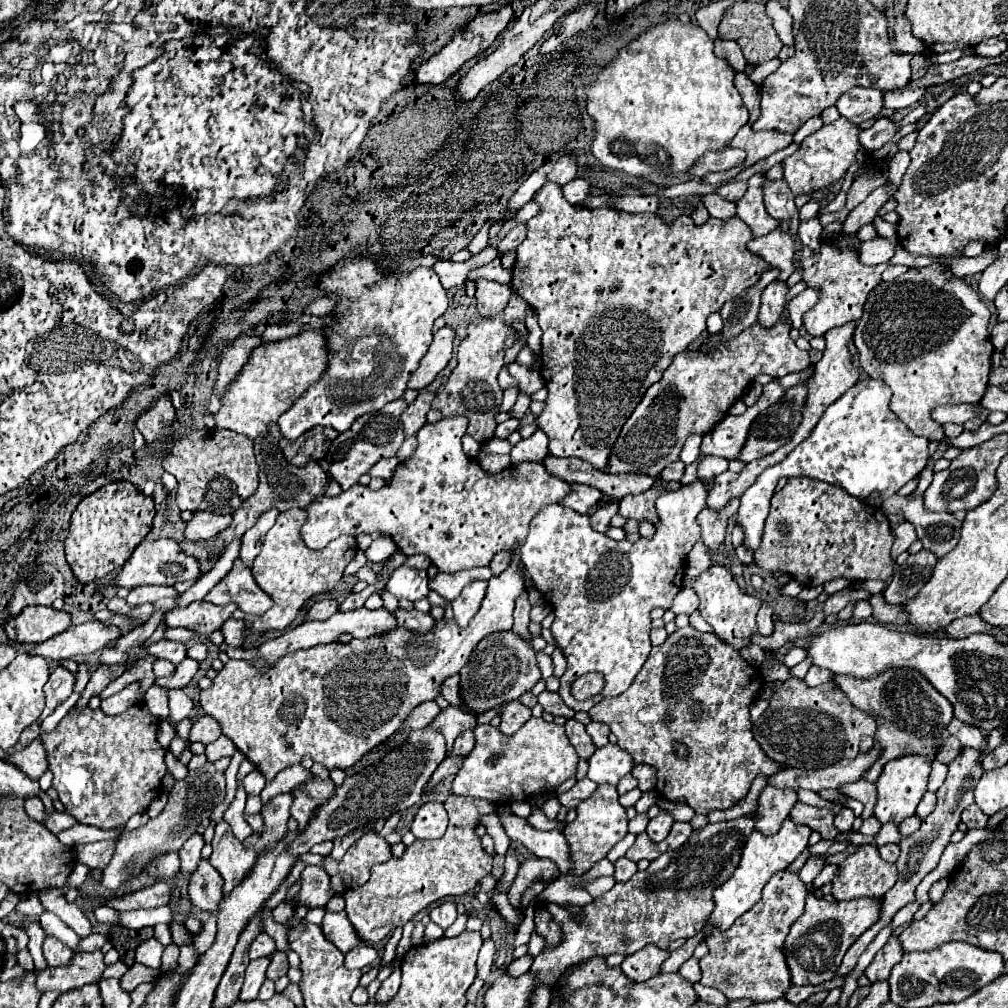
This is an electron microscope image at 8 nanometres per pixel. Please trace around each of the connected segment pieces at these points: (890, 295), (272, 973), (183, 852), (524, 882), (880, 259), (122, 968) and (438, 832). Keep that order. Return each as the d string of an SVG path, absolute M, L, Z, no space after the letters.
M934 263L922 269L908 269L892 283L880 283L864 303L864 315L856 323L852 341L858 349L862 369L872 379L880 377L892 389L890 409L898 415L898 419L904 421L912 433L930 441L942 441L946 439L946 433L938 421L932 421L932 409L940 405L980 403L988 389L990 359L994 353L988 333L988 321L990 311L978 297L978 293L972 291L964 279L948 277L940 269L940 265Z
M276 951L274 957L272 957L272 963L270 963L268 971L266 971L266 977L276 981L276 979L280 979L282 975L286 975L288 969L290 969L290 965L288 965L288 957L286 957L286 953Z
M194 833L186 843L184 847L180 849L180 871L182 873L194 873L196 871L196 865L200 861L200 851L204 847L204 837Z
M530 855L526 857L520 867L518 867L518 875L508 891L508 899L510 899L510 905L516 909L520 921L524 919L524 909L522 909L522 897L524 897L524 891L528 887L532 887L536 881L546 881L546 883L552 883L554 879L558 879L562 873L558 869L558 865L550 859L542 859L542 857L536 857L536 855Z
M884 237L864 241L860 247L860 263L862 265L878 265L878 263L888 263L890 257L894 255L896 241L888 241Z
M118 961L114 965L108 966L104 973L102 974L102 977L97 981L97 984L102 981L102 979L106 978L115 978L120 980L122 976L128 971L129 966L125 963L122 963L122 961Z
M428 801L424 803L414 821L410 831L416 835L416 839L440 839L448 829L448 813L440 801Z

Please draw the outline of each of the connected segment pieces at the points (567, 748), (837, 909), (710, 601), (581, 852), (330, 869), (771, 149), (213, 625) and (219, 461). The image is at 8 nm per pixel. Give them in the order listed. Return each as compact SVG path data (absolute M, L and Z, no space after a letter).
M530 717L530 721L524 723L512 737L504 737L492 725L478 725L474 735L476 747L470 751L468 759L452 781L452 793L456 795L472 795L494 805L510 805L514 801L534 799L550 789L554 791L566 779L576 775L580 757L576 757L564 727L546 723L542 717Z
M814 895L806 897L806 909L800 917L800 921L796 921L786 937L786 953L788 953L788 967L790 967L790 975L792 975L792 983L794 985L822 985L830 979L836 977L836 965L840 965L844 953L850 949L850 945L856 941L856 937L860 937L860 933L864 933L874 921L878 921L880 917L880 901L872 901L872 899L854 899L854 901L834 901L828 903L826 899L816 899Z
M712 565L704 573L700 573L696 577L692 589L700 597L702 617L706 619L706 623L712 625L712 629L720 641L724 641L726 645L732 645L736 651L752 645L752 635L758 631L756 615L764 603L760 597L742 593L740 587L736 585L732 573L722 565Z
M598 785L596 793L576 807L576 819L564 827L564 837L568 839L572 859L576 863L574 875L586 873L596 861L604 859L606 853L628 833L626 809L618 801L618 791L614 785Z
M380 835L360 837L338 863L334 860L324 862L324 870L329 876L342 875L346 889L356 889L364 885L370 877L370 867L376 863L386 863L392 857L390 845Z
M744 125L731 141L731 147L739 147L746 150L746 167L756 163L758 159L764 159L780 149L786 149L793 142L793 135L789 133L772 133L772 131L752 131L750 125Z
M196 601L182 609L172 609L166 613L166 625L168 627L186 627L196 631L198 635L212 635L214 631L222 629L224 621L232 617L232 613L238 609L238 605L224 605L216 607L206 601Z
M228 429L192 431L188 437L174 443L162 465L178 479L176 505L182 511L204 509L210 513L232 515L248 497L252 497L252 493L256 493L256 485L260 485L252 439Z

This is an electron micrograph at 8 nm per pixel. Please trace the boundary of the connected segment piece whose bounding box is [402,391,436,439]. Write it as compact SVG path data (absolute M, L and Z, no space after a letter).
M422 391L402 413L402 423L404 423L404 437L414 437L418 429L426 423L426 413L430 411L430 403L434 401L436 391Z

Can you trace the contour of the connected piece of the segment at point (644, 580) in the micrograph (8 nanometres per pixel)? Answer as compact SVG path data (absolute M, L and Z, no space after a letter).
M694 481L684 485L680 491L662 493L656 499L656 509L660 513L660 525L656 525L656 535L652 539L640 539L636 543L630 541L614 541L606 533L598 533L590 525L590 515L580 515L564 505L546 505L530 523L528 537L520 549L522 563L532 577L532 585L542 593L544 601L554 609L554 623L550 627L556 645L568 659L568 667L560 677L560 697L574 711L588 711L596 699L576 701L570 693L572 683L588 673L600 671L606 679L602 697L616 697L624 693L638 671L642 669L648 653L650 653L650 611L654 607L668 609L672 605L674 595L682 589L684 577L684 561L694 543L700 539L700 527L696 523L696 515L706 507L706 485L702 481Z

